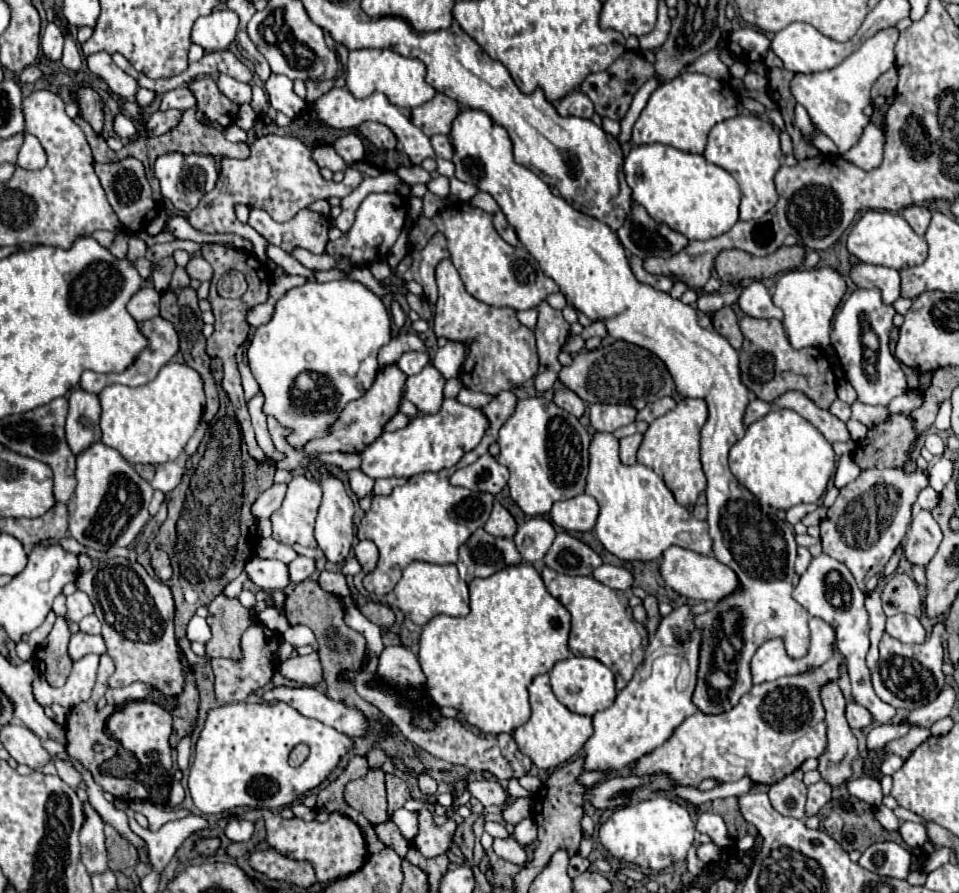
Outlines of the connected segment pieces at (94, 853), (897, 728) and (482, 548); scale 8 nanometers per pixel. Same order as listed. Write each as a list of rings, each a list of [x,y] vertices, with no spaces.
[[[76,789],[78,799],[82,799],[82,807],[86,807],[86,823],[80,831],[80,847],[82,847],[82,863],[86,865],[88,873],[102,873],[108,869],[106,865],[106,847],[104,847],[104,821],[102,817],[90,807],[86,789]]]
[[[898,721],[884,723],[884,725],[874,725],[868,733],[868,743],[866,745],[868,745],[868,749],[880,749],[894,739],[904,737],[910,729],[912,729],[910,723],[898,723]]]
[[[476,529],[470,539],[460,547],[460,559],[456,563],[460,577],[470,583],[476,577],[488,577],[508,565],[520,563],[518,549],[512,539],[498,539]]]

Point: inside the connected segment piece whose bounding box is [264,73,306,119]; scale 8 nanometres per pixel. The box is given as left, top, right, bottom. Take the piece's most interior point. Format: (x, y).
(278, 88)

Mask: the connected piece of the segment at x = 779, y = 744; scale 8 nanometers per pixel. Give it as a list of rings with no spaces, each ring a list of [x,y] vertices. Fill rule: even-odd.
[[[834,653],[818,671],[780,677],[774,683],[754,685],[740,703],[720,715],[696,713],[688,717],[674,735],[650,755],[636,761],[634,773],[668,773],[676,783],[696,787],[708,777],[722,779],[726,783],[740,781],[748,775],[754,783],[772,785],[792,771],[796,771],[808,757],[818,757],[826,749],[826,725],[824,707],[820,699],[820,687],[840,679],[840,665],[846,663],[842,653]],[[810,735],[806,741],[798,741]]]

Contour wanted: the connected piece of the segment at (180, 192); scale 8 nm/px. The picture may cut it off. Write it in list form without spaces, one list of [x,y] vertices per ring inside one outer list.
[[[164,153],[154,163],[154,175],[160,181],[162,197],[172,203],[182,213],[190,213],[200,199],[210,193],[218,181],[218,167],[212,155],[182,155],[182,153]]]

